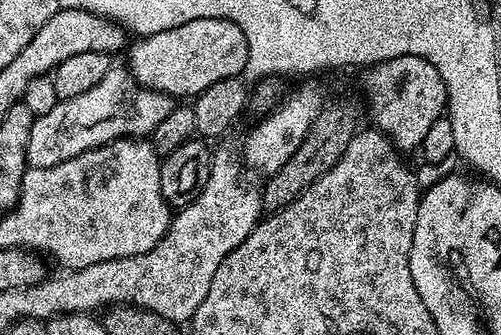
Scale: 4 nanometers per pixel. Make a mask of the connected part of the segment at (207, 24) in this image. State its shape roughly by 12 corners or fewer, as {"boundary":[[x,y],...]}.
{"boundary":[[229,18],[187,20],[127,50],[138,86],[192,99],[244,75]]}

